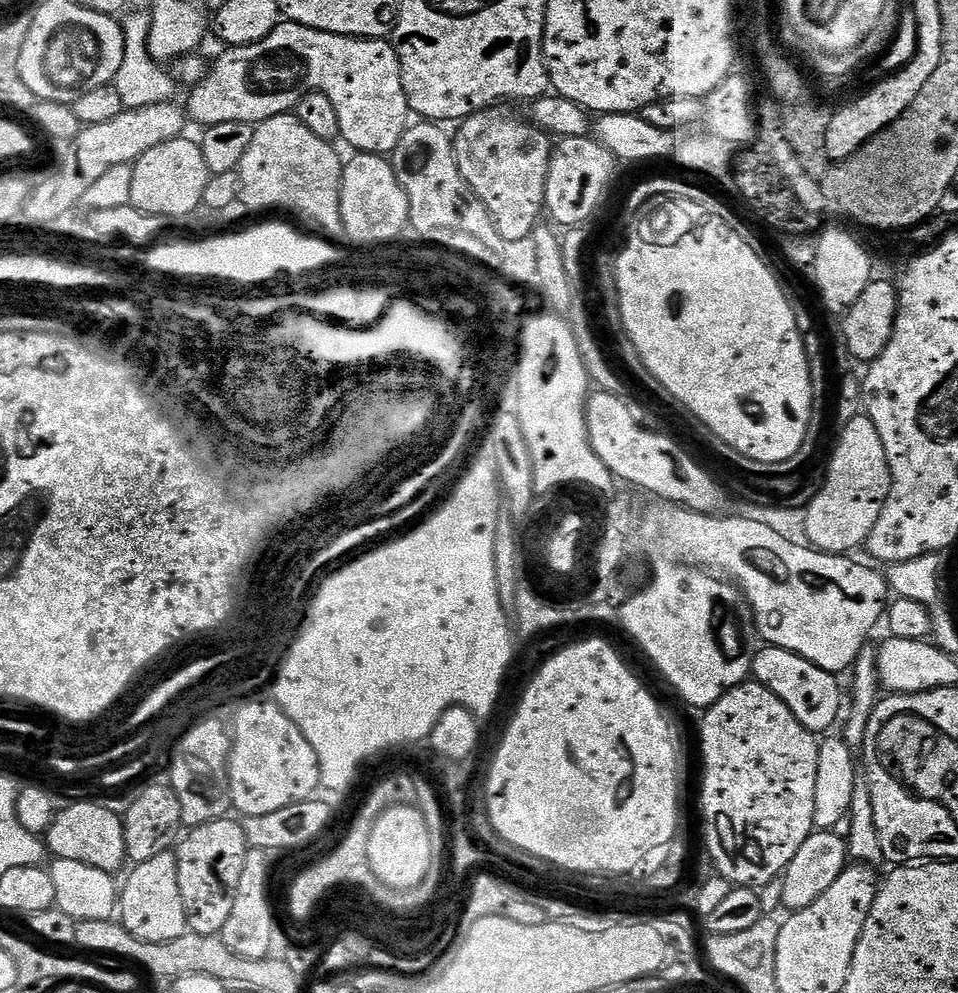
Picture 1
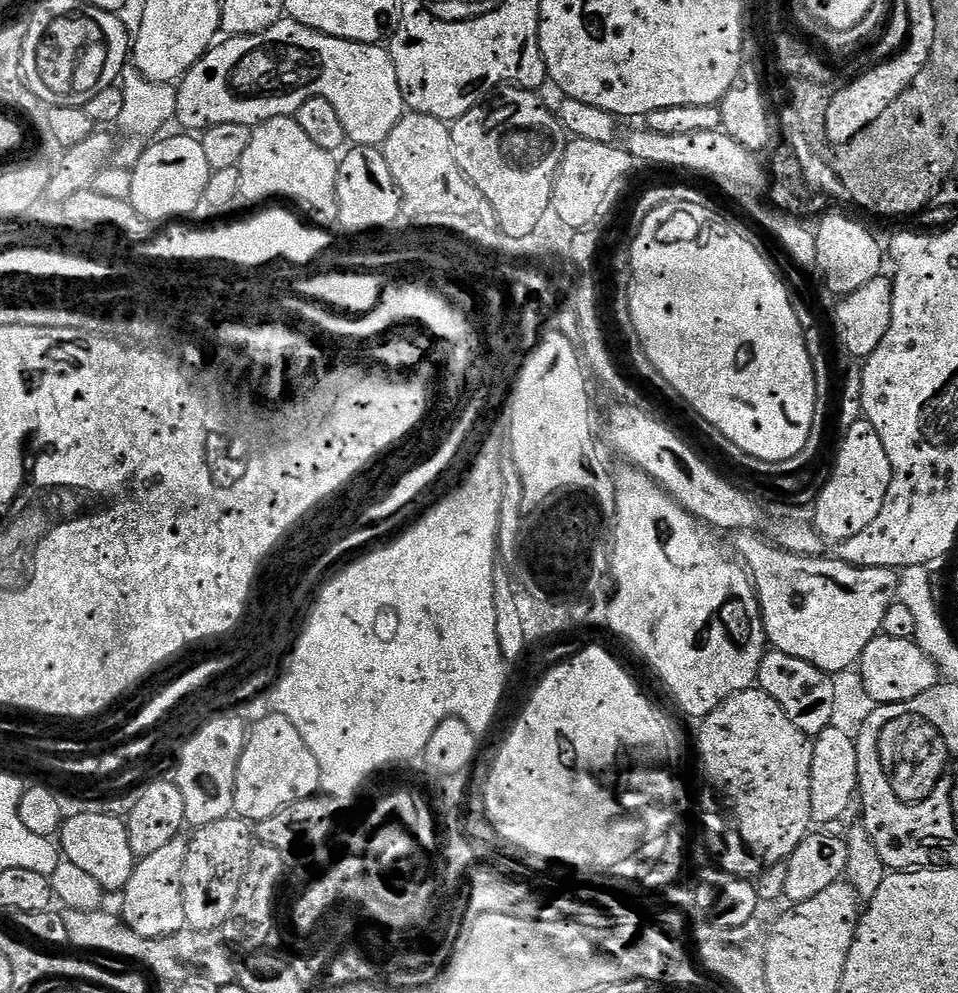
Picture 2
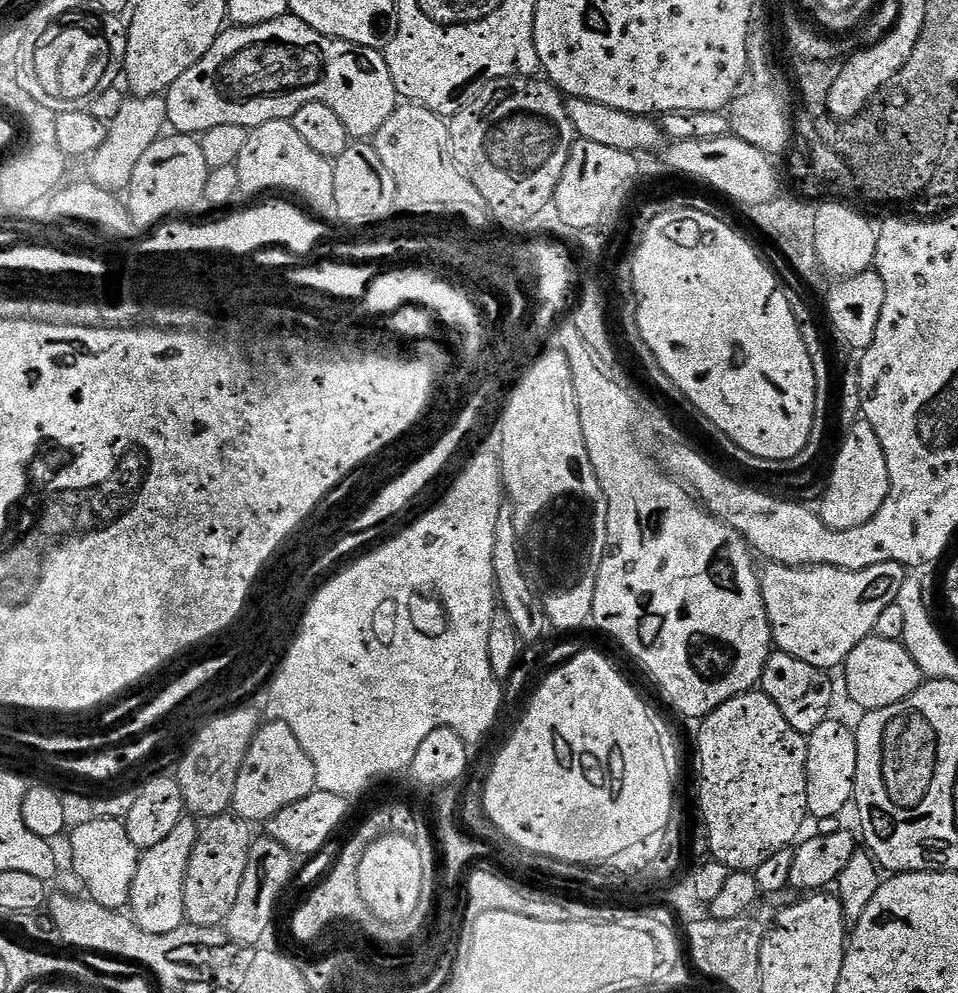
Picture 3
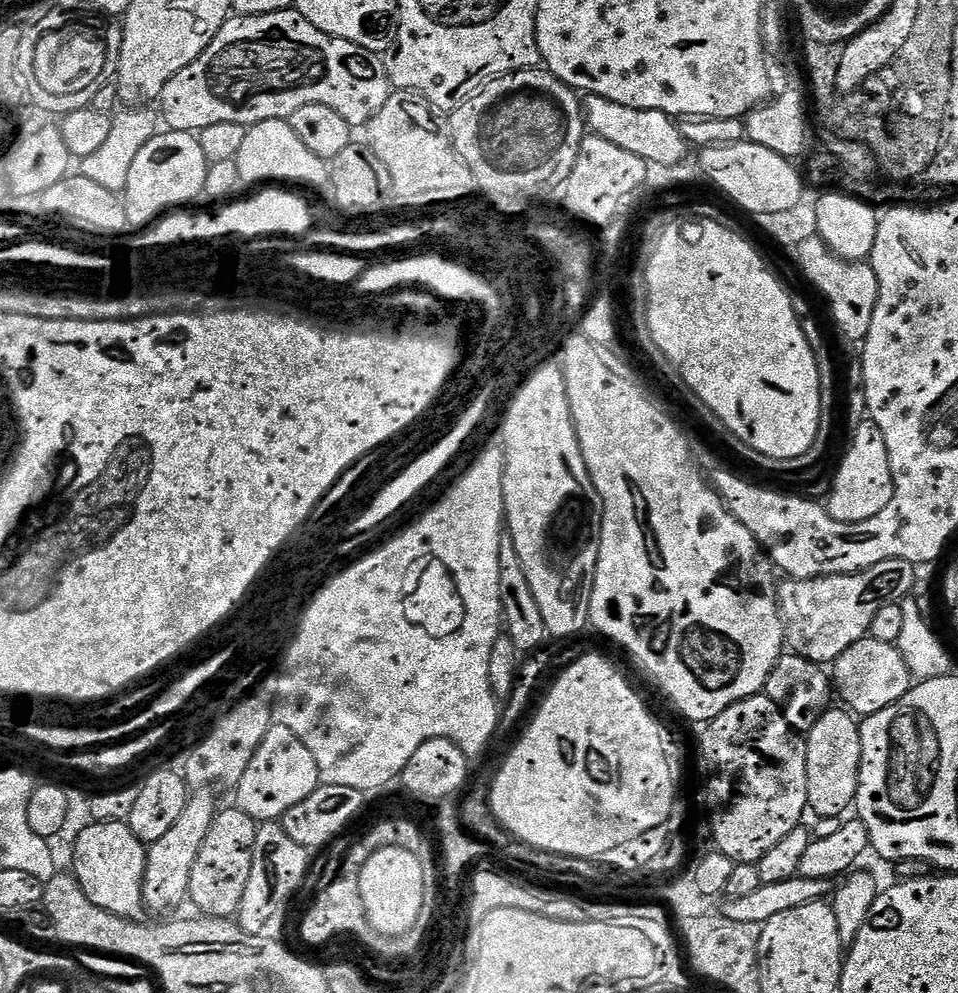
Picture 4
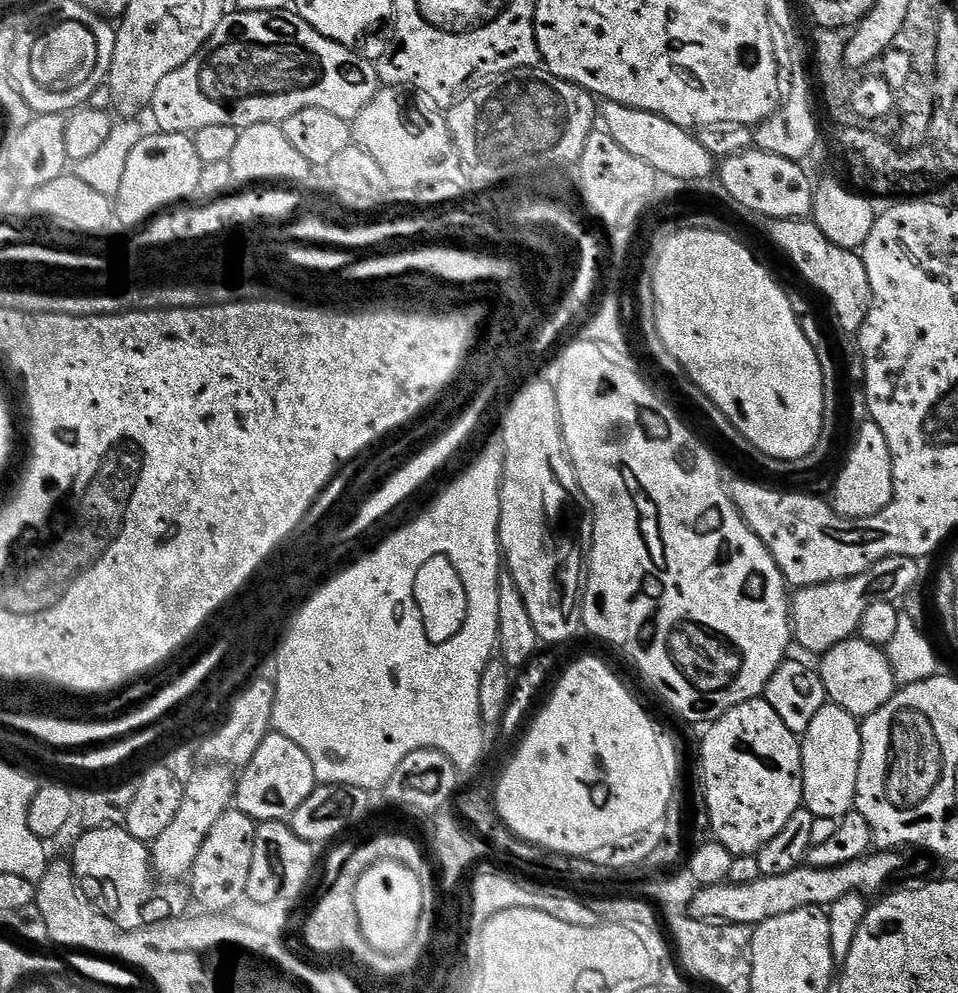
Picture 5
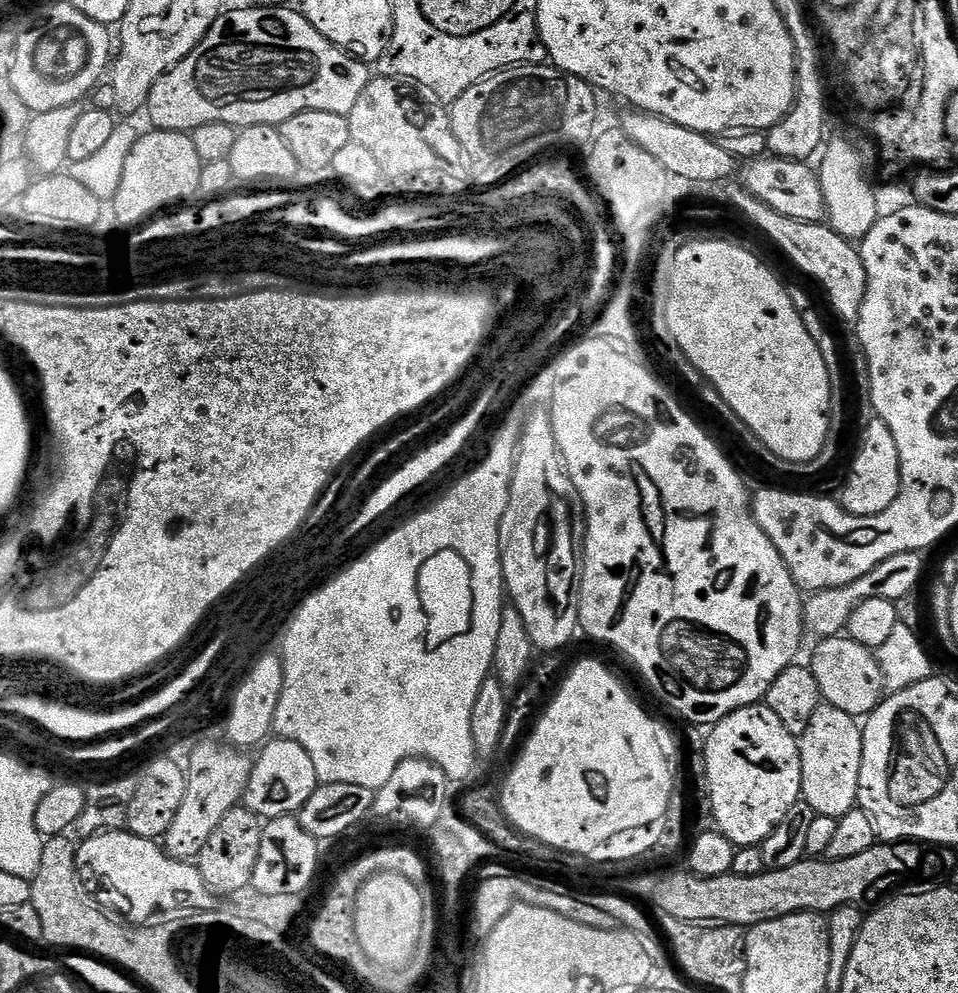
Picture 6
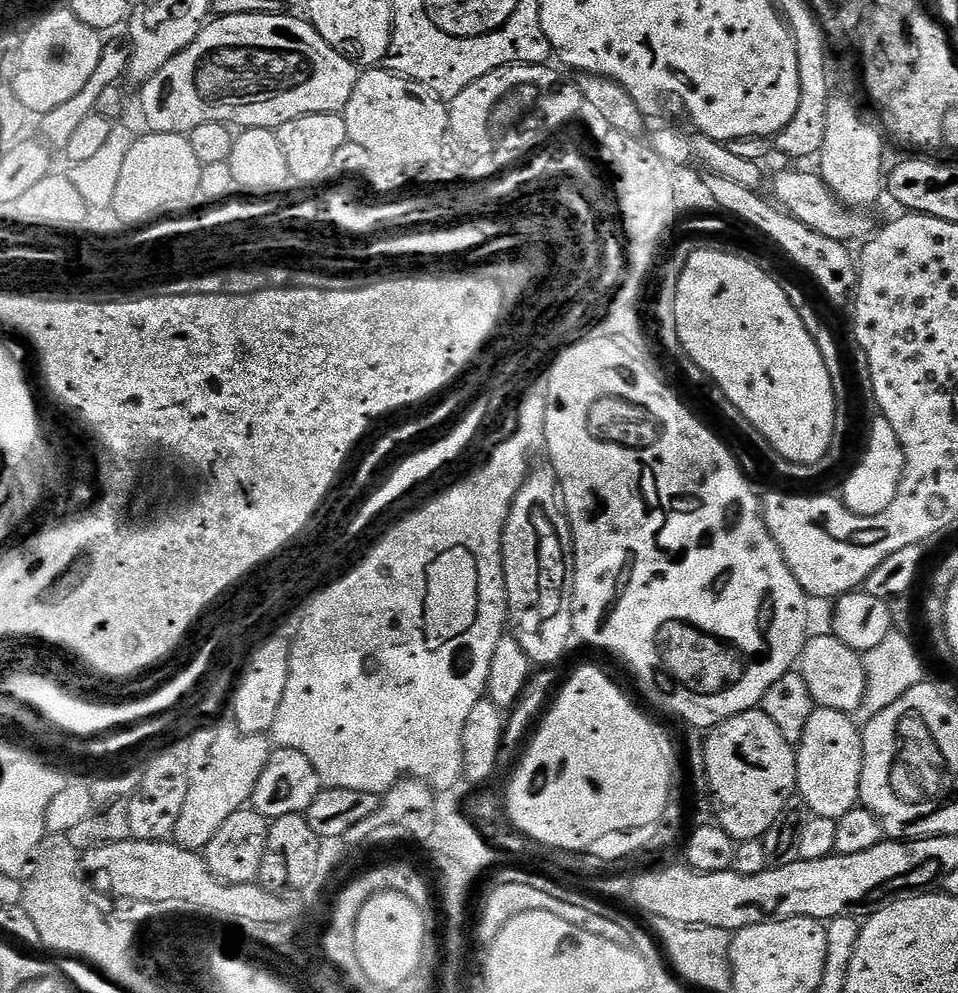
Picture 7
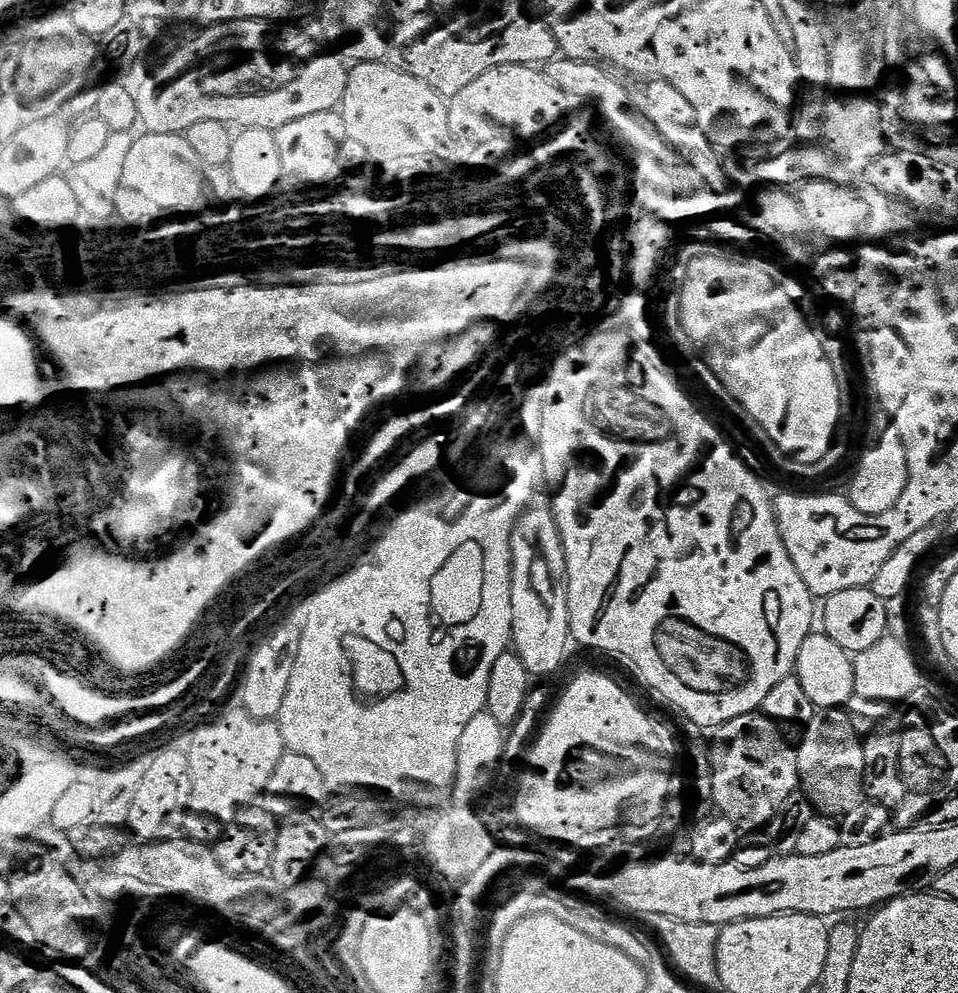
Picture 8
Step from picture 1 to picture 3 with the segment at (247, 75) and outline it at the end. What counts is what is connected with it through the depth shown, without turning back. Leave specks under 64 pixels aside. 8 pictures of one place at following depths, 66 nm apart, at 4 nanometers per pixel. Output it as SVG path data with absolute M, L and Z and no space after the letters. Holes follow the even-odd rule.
M289 14L249 28L225 27L214 46L210 46L210 50L206 50L206 54L202 54L202 58L178 78L178 82L168 87L164 101L168 124L176 127L173 129L180 134L199 134L213 126L242 126L251 130L271 120L291 120L302 106L322 102L342 118L342 126L346 126L349 137L372 138L396 109L398 97L394 78L390 78L390 66L386 66L381 49L324 36Z

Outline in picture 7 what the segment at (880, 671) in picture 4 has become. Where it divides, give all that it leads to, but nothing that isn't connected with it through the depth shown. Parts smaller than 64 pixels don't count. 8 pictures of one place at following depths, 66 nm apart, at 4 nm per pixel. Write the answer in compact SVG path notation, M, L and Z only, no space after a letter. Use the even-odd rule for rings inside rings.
M831 634L809 635L800 652L798 671L802 674L802 678L806 678L810 698L814 698L818 708L829 708L849 714L859 713L860 704L864 701L866 694L864 657L850 646L846 646L846 642L842 642L837 636Z

